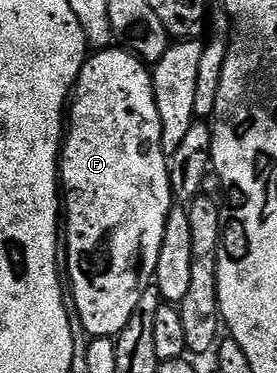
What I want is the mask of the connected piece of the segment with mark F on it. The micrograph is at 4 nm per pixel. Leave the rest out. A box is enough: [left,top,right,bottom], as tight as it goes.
[60,46,176,338]

